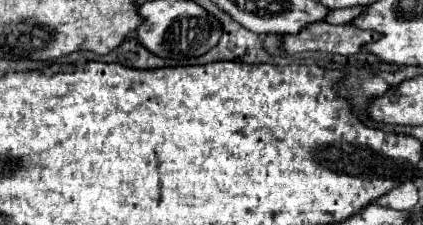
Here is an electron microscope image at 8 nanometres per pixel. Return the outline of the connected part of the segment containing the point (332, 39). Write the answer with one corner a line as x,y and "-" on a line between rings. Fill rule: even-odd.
314,23
306,25
296,35
282,37
282,49
286,53
300,53
300,51
326,51
338,55
354,55
366,43
376,41
380,35
374,31
354,29
352,25
328,25
328,23

